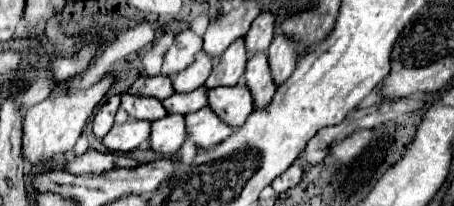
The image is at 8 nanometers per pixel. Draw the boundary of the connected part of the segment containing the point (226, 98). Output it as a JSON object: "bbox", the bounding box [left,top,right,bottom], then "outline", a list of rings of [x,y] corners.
{"bbox":[206,84,254,128],"outline":[[[242,84],[230,88],[212,88],[206,96],[208,108],[230,128],[240,128],[254,110],[254,106],[250,104],[250,94],[246,92],[246,88],[242,88]]]}

